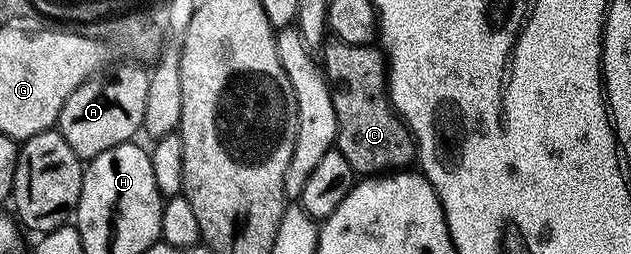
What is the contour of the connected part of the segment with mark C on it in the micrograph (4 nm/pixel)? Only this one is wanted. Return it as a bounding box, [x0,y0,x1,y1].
[320,39,416,175]

